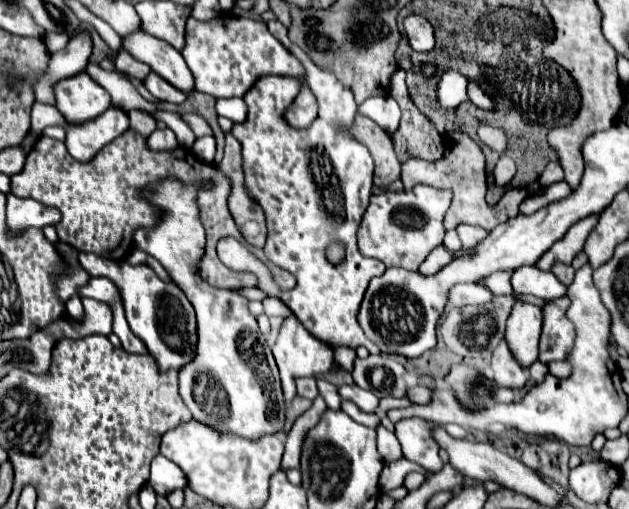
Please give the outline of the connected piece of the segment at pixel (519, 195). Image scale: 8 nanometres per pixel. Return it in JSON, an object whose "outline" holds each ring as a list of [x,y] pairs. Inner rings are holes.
{"outline":[[[453,132],[443,139],[444,155],[435,164],[423,162],[423,160],[407,160],[401,166],[401,180],[405,190],[412,189],[416,184],[427,184],[433,188],[449,188],[453,192],[453,202],[444,217],[446,230],[454,230],[454,224],[473,224],[483,226],[487,230],[495,228],[503,220],[509,220],[511,216],[519,214],[519,204],[525,200],[527,190],[525,188],[509,188],[494,206],[487,206],[485,200],[487,190],[487,176],[485,173],[485,156],[477,142],[473,142],[469,136]]]}

